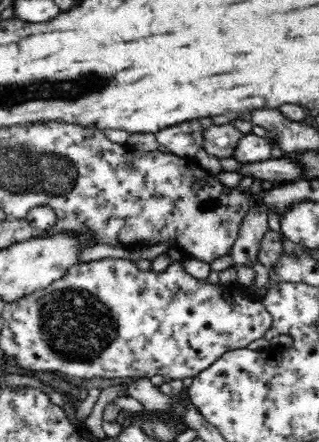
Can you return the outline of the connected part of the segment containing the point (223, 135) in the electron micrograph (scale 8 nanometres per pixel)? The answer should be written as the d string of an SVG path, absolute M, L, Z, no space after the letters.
M213 125L204 132L202 147L209 156L223 162L234 156L241 138L241 132L232 125Z

